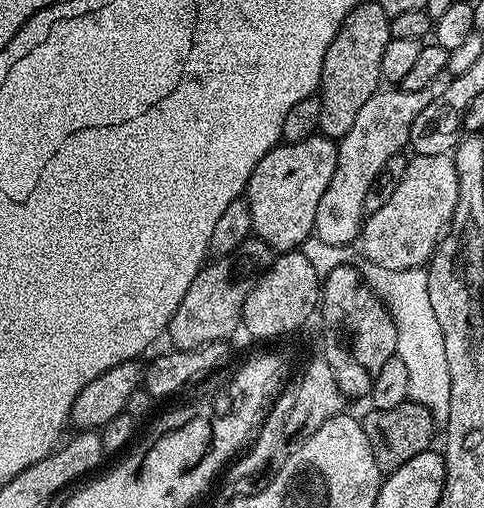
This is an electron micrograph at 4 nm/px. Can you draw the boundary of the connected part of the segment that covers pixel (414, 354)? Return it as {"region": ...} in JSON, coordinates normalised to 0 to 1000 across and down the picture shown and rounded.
{"region":[[[762,518],[750,524],[744,535],[756,559],[787,585],[818,636],[818,701],[835,707],[835,722],[843,728],[845,787],[868,793],[868,801],[884,801],[899,839],[919,839],[930,807],[926,699],[917,699],[917,652],[909,652],[909,636],[901,636],[901,618],[884,583],[880,530],[804,530]]]}

